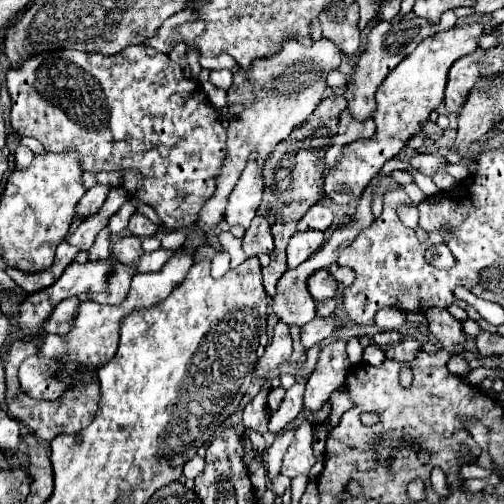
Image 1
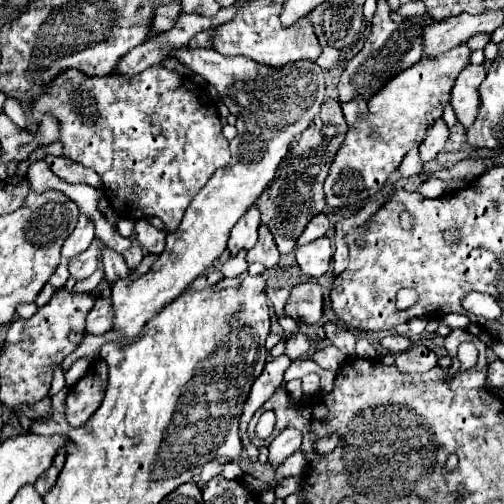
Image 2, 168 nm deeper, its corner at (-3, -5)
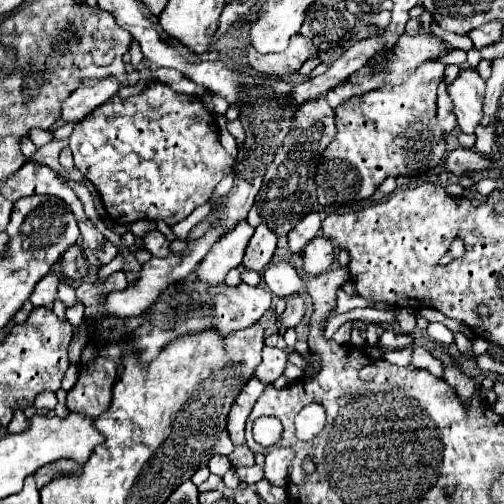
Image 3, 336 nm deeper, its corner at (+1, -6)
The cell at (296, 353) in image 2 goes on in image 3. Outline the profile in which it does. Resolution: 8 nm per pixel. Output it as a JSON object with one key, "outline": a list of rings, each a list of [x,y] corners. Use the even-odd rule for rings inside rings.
{"outline":[[[264,347],[262,351],[262,363],[256,367],[254,377],[264,379],[266,383],[274,383],[282,373],[288,363],[290,349],[274,349],[274,347]]]}

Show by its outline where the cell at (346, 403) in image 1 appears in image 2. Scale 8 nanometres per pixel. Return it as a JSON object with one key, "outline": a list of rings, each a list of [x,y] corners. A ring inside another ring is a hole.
{"outline":[[[302,452],[292,454],[292,456],[276,470],[276,474],[274,474],[274,484],[282,482],[284,478],[290,478],[290,476],[300,476],[300,474],[304,472],[304,468],[306,468],[306,460],[304,460]]]}

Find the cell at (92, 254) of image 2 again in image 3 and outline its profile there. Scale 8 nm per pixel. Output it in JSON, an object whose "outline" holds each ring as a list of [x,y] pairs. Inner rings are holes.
{"outline":[[[62,279],[60,287],[58,287],[58,297],[60,297],[60,301],[66,307],[70,307],[70,305],[76,303],[76,289],[72,287],[72,281],[70,279]]]}

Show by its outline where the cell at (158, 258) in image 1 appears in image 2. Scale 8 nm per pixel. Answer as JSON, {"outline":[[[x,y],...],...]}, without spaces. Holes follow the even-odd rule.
{"outline":[[[104,248],[102,254],[100,254],[100,262],[102,262],[104,274],[106,274],[106,282],[110,282],[110,284],[116,282],[118,278],[126,278],[128,272],[130,272],[122,254],[116,254],[114,250]]]}

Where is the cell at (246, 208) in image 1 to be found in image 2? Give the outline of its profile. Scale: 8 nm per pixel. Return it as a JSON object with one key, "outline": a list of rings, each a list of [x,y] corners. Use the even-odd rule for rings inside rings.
{"outline":[[[252,206],[248,214],[244,214],[232,228],[226,248],[228,254],[236,256],[240,250],[250,250],[258,240],[258,226],[260,226],[260,212],[256,210],[256,206]]]}

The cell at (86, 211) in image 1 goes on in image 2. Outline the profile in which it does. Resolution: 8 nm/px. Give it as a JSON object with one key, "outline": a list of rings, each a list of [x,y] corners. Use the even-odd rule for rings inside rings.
{"outline":[[[80,216],[78,226],[74,228],[72,236],[68,236],[68,240],[62,246],[62,256],[68,260],[74,258],[76,254],[84,252],[92,244],[92,240],[94,240],[94,226],[86,216]]]}

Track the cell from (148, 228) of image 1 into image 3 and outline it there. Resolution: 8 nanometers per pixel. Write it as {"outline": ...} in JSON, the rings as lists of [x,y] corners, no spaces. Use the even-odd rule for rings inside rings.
{"outline":[[[150,229],[144,235],[144,249],[154,257],[168,257],[168,239],[158,229]]]}

